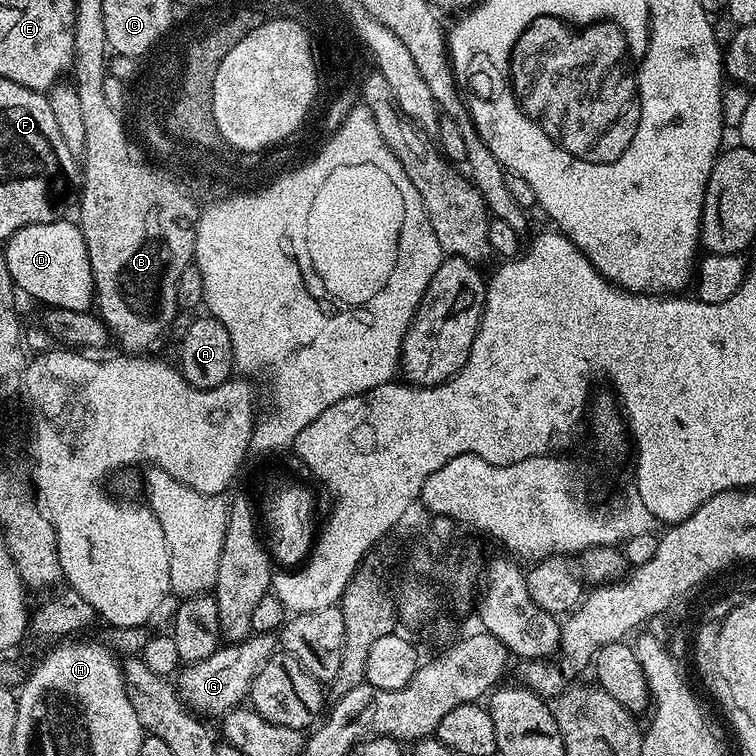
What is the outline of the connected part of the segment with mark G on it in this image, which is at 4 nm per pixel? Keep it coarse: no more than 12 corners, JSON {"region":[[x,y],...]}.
{"region":[[253,634],[179,669],[181,700],[201,718],[249,699],[278,640]]}

